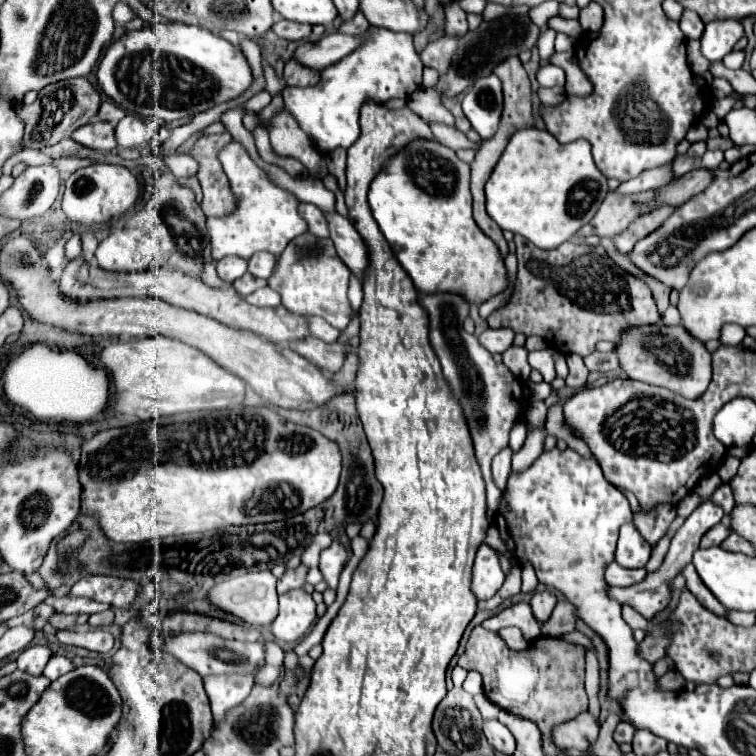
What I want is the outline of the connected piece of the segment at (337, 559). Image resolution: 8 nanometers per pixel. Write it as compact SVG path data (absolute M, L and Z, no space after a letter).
M333 540L333 544L321 552L319 570L323 572L325 582L327 582L329 588L333 588L333 590L337 588L339 574L341 574L343 566L345 566L345 560L347 560L347 550L345 550L337 540Z

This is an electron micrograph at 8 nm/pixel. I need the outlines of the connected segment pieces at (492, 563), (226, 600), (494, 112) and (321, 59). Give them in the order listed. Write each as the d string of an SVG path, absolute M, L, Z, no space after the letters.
M481 544L473 566L471 592L475 594L477 600L487 600L503 586L503 580L505 580L505 574L501 570L495 550L487 544Z
M265 570L265 572L247 572L247 574L241 576L241 582L239 582L239 576L237 576L237 578L231 578L227 582L221 582L221 584L213 586L211 592L209 592L209 600L211 600L211 604L235 614L237 618L241 618L243 622L247 622L253 628L269 626L277 616L275 582L277 582L277 578L269 570Z
M495 74L479 78L463 98L463 112L469 118L473 130L477 130L483 140L495 134L501 110L503 110L501 80Z
M331 32L321 36L319 40L301 42L299 48L293 52L293 60L299 62L301 66L323 72L339 58L345 58L347 54L351 54L363 40L365 40L365 34L361 38L353 38L339 32Z

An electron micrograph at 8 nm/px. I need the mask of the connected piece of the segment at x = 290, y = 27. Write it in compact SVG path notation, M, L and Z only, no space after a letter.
M279 20L273 24L273 32L279 34L281 38L287 38L287 40L305 40L311 36L311 26L291 22L291 20Z

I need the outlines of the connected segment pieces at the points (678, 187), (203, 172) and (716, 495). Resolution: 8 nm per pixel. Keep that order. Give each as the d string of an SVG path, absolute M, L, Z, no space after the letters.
M691 170L685 176L671 180L659 190L657 200L663 204L671 206L681 206L689 198L701 194L709 184L713 182L713 172L711 170Z
M229 132L207 134L197 140L197 146L193 146L193 156L199 160L197 178L203 188L201 210L205 216L223 216L235 208L235 198L219 162L219 152L231 140L233 136Z
M722 483L720 486L718 486L715 492L712 494L710 500L723 508L724 517L722 518L721 523L724 526L730 528L730 513L735 505L734 496L730 484Z

